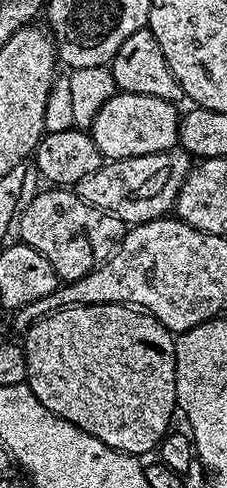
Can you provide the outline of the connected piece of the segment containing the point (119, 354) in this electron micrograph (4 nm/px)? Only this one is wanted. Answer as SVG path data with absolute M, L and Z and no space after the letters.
M122 303L62 307L60 311L52 311L50 315L32 323L30 327L26 328L25 335L27 335L27 340L22 340L21 346L27 362L26 384L30 387L33 397L37 397L37 401L41 401L41 405L45 405L45 409L49 409L57 417L61 417L65 421L75 423L81 429L85 429L85 433L97 437L97 441L105 441L105 445L109 445L114 451L123 451L126 455L143 457L146 451L154 452L158 448L163 436L168 434L169 428L172 426L172 424L170 425L171 414L176 414L177 411L175 397L176 336L168 331L167 328L162 327L152 315L148 315L142 309L136 309Z

